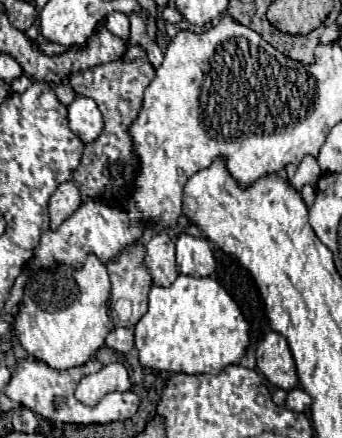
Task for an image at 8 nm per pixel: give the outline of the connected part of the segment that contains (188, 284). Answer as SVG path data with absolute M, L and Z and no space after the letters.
M179 275L169 287L153 285L149 291L149 311L137 321L133 331L139 363L143 367L171 373L219 373L223 367L237 363L249 345L249 323L245 321L239 305L211 277L195 279L189 275Z

